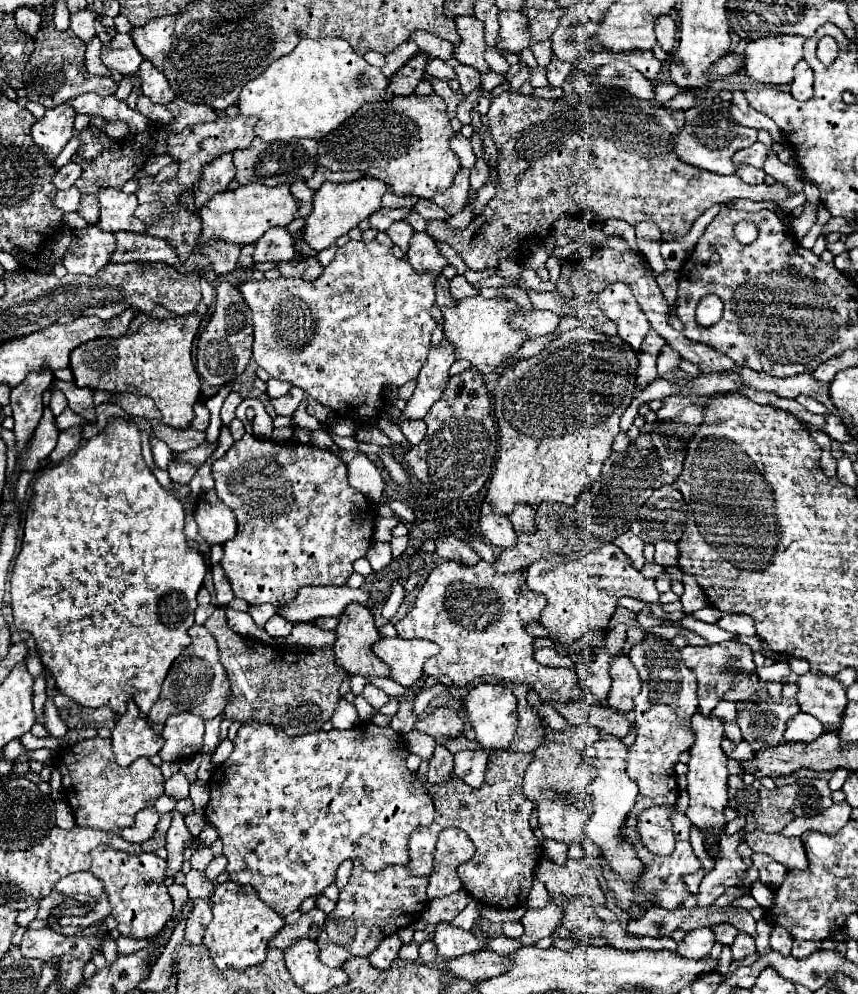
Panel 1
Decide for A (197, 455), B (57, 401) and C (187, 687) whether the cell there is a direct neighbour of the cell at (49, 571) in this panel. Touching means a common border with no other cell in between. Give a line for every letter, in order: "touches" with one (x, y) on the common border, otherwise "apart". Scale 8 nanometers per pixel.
A: apart
B: apart
C: touches (169, 669)

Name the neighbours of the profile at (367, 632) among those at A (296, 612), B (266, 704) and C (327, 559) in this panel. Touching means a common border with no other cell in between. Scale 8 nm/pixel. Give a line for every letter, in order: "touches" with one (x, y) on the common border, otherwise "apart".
A: touches (352, 603)
B: touches (337, 662)
C: apart

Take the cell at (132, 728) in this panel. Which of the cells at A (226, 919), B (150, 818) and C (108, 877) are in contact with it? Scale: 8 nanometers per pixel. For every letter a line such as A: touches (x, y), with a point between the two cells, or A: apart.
A: apart
B: apart
C: apart

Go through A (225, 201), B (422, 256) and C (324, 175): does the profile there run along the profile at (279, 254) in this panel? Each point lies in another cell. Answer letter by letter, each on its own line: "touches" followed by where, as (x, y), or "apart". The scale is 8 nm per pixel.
A: touches (267, 230)
B: apart
C: apart

